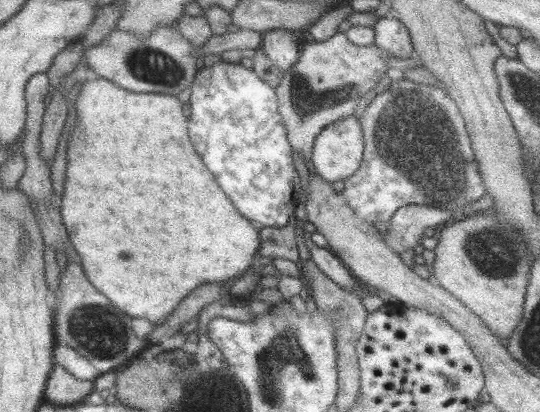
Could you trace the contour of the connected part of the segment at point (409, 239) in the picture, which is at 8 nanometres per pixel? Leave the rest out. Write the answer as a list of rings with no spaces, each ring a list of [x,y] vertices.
[[[407,204],[392,212],[382,234],[383,242],[395,253],[413,248],[423,237],[425,228],[432,228],[438,224],[450,222],[457,214],[441,211],[435,207]]]

